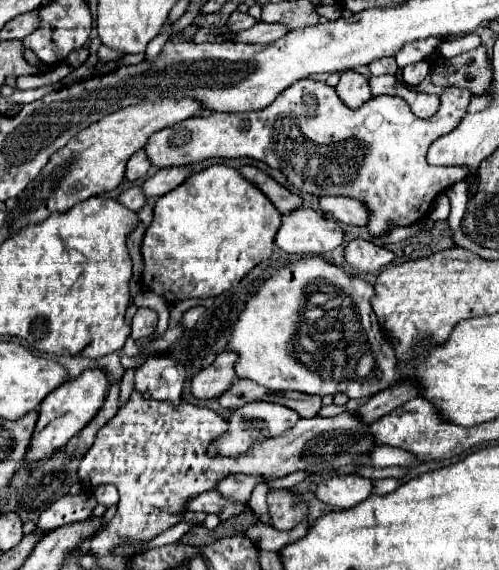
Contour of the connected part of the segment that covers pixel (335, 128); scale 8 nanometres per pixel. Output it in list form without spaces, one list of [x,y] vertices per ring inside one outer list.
[[[301,79],[285,89],[269,107],[261,111],[245,111],[245,113],[223,113],[209,111],[201,117],[189,117],[173,127],[161,129],[151,135],[145,145],[149,161],[157,167],[181,167],[189,163],[197,163],[209,157],[225,157],[239,159],[251,157],[267,163],[269,167],[281,171],[287,181],[301,193],[309,193],[315,197],[329,195],[345,195],[351,199],[365,201],[369,211],[367,231],[371,237],[385,235],[393,225],[415,225],[423,221],[429,213],[433,199],[445,193],[459,181],[465,181],[469,175],[469,167],[435,167],[427,163],[427,149],[433,139],[449,133],[457,121],[467,113],[467,107],[473,99],[471,91],[447,87],[441,93],[441,105],[437,113],[429,119],[421,119],[413,115],[405,99],[397,99],[391,95],[371,97],[357,109],[347,109],[345,103],[337,97],[335,89],[313,79]]]

